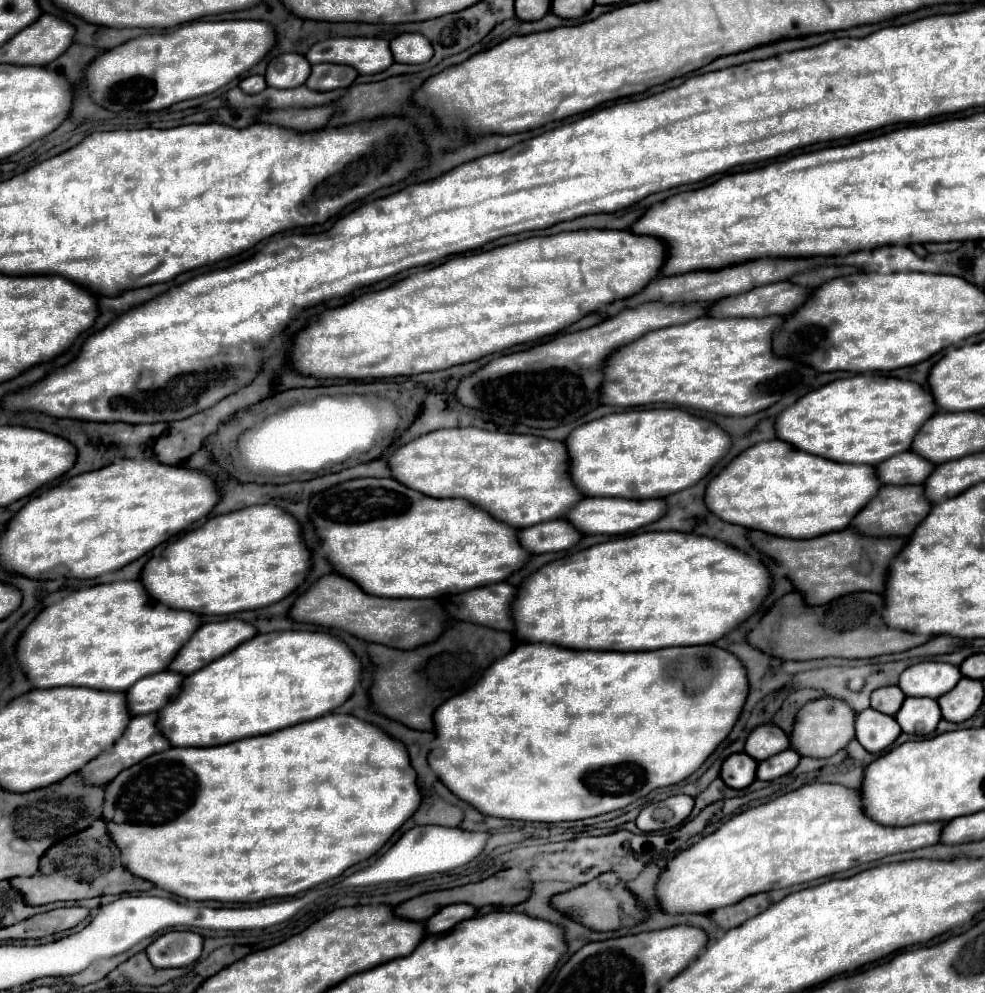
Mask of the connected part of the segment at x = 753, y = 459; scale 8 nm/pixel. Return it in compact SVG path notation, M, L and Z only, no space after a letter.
M774 439L748 447L720 469L706 487L704 503L726 523L758 529L776 537L812 539L846 529L850 519L880 487L872 465L834 463Z

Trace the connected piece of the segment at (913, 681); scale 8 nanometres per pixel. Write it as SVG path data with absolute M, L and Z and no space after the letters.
M916 663L908 667L900 675L900 689L908 697L930 697L938 699L946 691L950 691L958 681L962 679L962 673L958 667L950 663Z

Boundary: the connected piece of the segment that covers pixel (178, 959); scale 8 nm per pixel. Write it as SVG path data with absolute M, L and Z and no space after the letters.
M170 931L146 947L154 967L184 967L194 963L202 953L202 937L192 931Z

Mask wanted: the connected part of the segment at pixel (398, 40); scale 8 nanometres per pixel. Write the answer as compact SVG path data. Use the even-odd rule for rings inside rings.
M402 33L390 41L396 63L426 63L432 59L434 49L422 33Z

